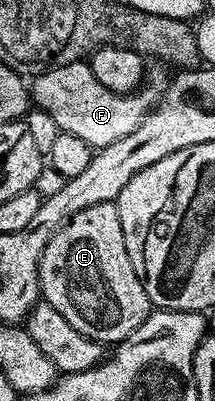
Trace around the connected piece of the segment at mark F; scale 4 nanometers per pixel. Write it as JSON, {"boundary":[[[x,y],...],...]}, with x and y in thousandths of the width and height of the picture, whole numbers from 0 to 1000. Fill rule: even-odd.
{"boundary":[[[288,152],[279,162],[195,172],[177,182],[195,185],[158,200],[153,214],[144,204],[149,262],[219,279],[219,289],[256,299],[288,334],[367,339],[437,369],[535,359],[535,349],[572,349],[572,339],[628,329],[628,319],[665,309],[665,299],[758,232],[744,212],[730,217],[693,214],[698,209],[660,212],[609,234],[516,229],[516,219],[479,219],[479,209],[460,209],[409,152]]]}

